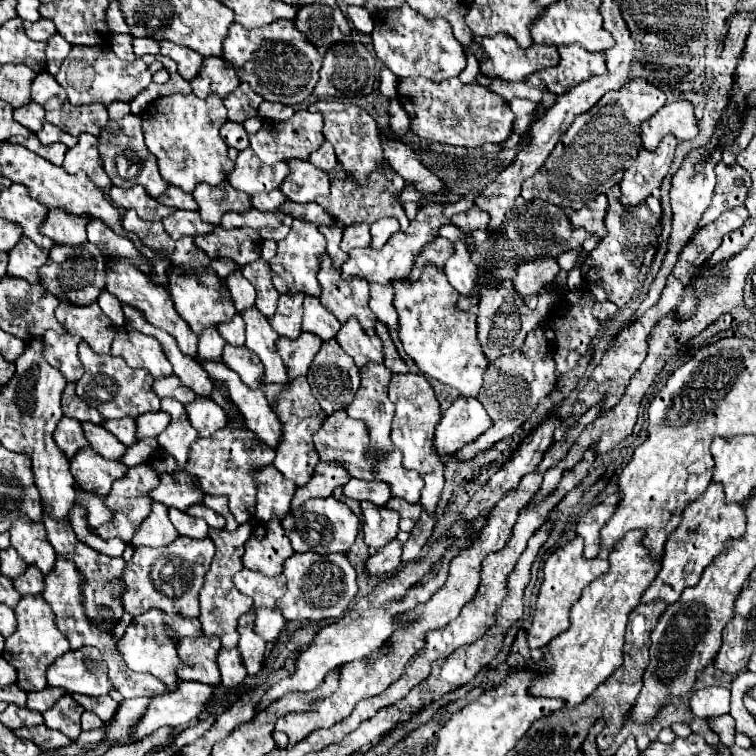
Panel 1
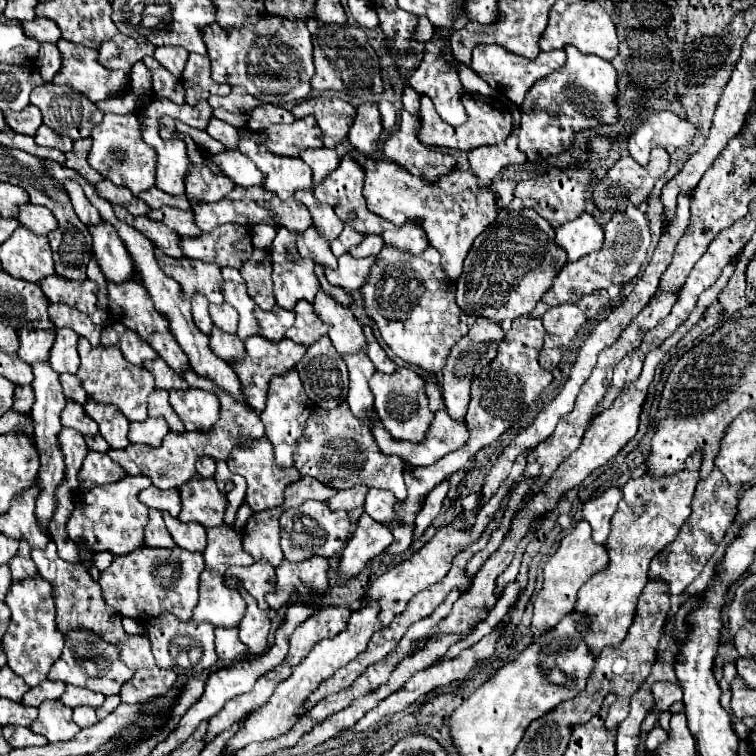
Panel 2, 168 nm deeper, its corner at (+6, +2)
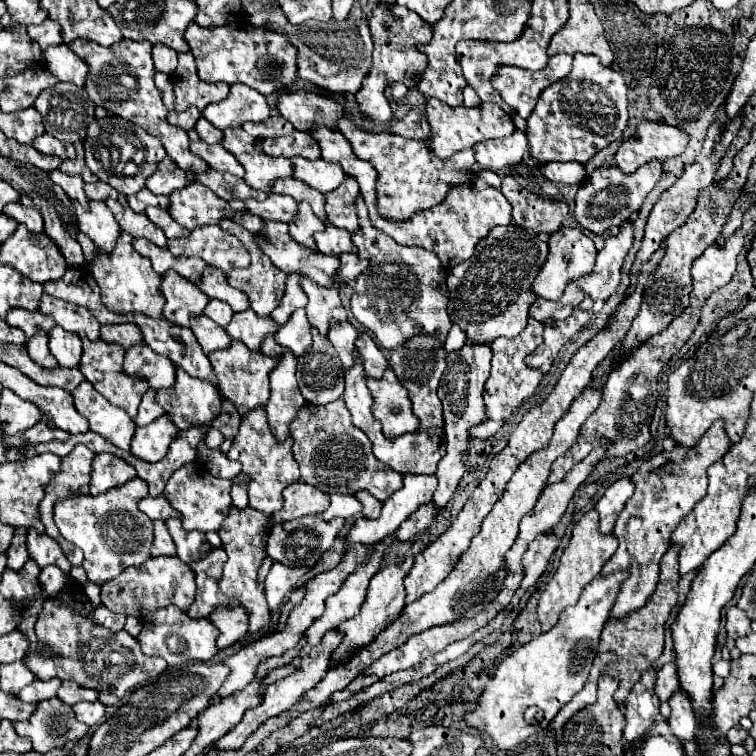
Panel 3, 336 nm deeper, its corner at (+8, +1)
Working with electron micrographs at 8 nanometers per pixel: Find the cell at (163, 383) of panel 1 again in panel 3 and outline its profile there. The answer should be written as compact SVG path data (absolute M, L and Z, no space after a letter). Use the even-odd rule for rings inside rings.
M138 344L126 352L124 372L130 376L142 376L148 380L150 388L170 388L176 380L176 368L166 356L156 354L146 344Z

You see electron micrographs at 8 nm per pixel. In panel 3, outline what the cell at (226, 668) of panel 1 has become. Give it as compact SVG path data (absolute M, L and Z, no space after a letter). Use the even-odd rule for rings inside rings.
M230 606L230 608L218 608L210 616L210 622L220 630L218 636L218 648L226 650L240 642L246 636L248 628L248 612L242 606Z

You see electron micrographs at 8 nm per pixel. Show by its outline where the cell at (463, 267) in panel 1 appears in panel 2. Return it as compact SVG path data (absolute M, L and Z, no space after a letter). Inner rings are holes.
M350 151L352 159L356 159L364 169L364 197L368 209L382 219L404 225L408 221L420 221L420 227L426 231L428 243L440 251L442 267L450 279L458 279L462 273L464 257L468 255L474 239L496 221L502 211L498 205L498 197L490 187L482 187L474 173L452 171L436 183L436 187L424 187L420 179L408 175L408 171L396 167L396 163L388 163L380 155L360 155Z

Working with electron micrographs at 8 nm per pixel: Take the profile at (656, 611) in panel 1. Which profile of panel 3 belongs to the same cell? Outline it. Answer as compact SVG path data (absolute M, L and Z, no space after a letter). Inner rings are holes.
M670 548L666 552L666 556L662 556L662 564L660 564L660 580L658 586L654 590L654 594L648 598L646 606L632 612L632 616L626 616L624 620L610 620L600 636L600 646L598 646L598 654L594 658L594 666L590 670L590 678L586 682L586 686L572 698L572 702L568 702L558 714L556 718L550 722L548 732L558 738L558 732L564 730L564 724L582 708L590 706L596 702L596 684L600 680L600 676L614 676L616 680L626 678L626 686L632 686L640 680L642 672L652 668L652 664L660 658L662 648L664 648L665 624L670 616L670 610L676 606L676 584L680 580L678 574L678 548Z

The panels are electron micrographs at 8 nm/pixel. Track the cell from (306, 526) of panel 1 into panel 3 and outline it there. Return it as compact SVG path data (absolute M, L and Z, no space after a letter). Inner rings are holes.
M302 516L298 520L288 520L286 524L274 524L268 536L266 552L272 560L286 566L314 566L326 550L334 544L338 532L344 528L342 518L334 518L330 522L322 520L322 516Z

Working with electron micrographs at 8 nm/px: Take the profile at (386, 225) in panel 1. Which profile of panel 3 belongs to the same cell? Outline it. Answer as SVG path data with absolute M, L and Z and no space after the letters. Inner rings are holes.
M354 252L342 254L342 256L340 256L340 262L342 262L342 266L338 268L338 278L344 280L344 282L356 280L356 276L362 274L362 272L370 266L368 260L362 260L362 258L360 258L358 254L354 254Z

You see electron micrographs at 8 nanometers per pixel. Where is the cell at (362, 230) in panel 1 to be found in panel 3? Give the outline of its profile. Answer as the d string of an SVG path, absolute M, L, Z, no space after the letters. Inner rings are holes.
M332 224L326 226L324 232L316 232L314 234L316 246L322 254L342 254L342 252L354 252L354 244L352 244L352 234L342 230L342 228L334 228Z

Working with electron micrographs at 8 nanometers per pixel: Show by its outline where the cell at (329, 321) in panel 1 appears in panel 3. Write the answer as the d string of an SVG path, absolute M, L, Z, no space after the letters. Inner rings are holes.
M298 310L290 316L290 320L278 330L274 336L280 346L286 346L294 352L294 356L302 356L312 346L312 326L306 320L306 312Z

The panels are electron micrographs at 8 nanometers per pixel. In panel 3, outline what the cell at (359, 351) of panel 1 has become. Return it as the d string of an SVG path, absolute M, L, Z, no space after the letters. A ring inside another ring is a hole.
M302 278L302 288L308 296L308 306L306 306L306 314L308 314L308 322L318 328L318 332L322 336L326 336L328 328L330 328L330 320L346 320L346 310L340 302L338 290L334 288L322 288L318 284L314 284L310 278Z

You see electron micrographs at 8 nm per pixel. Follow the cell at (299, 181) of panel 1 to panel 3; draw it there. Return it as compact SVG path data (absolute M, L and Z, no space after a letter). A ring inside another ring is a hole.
M242 128L226 130L222 146L230 150L236 160L244 166L244 182L266 194L272 194L272 186L278 178L292 178L294 164L290 158L272 158L262 152L262 142L254 140Z

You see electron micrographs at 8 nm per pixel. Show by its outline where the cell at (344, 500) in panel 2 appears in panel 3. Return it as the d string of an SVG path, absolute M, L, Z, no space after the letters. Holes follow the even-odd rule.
M332 494L330 496L330 508L322 514L324 520L332 520L332 518L350 518L350 516L356 516L358 512L362 510L362 504L358 502L356 496L342 496L342 494Z

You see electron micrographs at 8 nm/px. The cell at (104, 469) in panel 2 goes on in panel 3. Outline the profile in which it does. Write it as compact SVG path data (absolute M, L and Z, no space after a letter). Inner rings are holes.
M96 454L92 472L90 472L90 494L102 494L114 486L122 486L126 480L132 480L136 470L130 468L122 458L114 454Z

